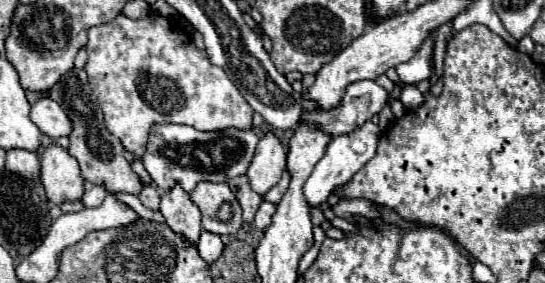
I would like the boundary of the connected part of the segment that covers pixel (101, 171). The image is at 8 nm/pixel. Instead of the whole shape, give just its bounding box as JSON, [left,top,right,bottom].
[49,70,141,194]

